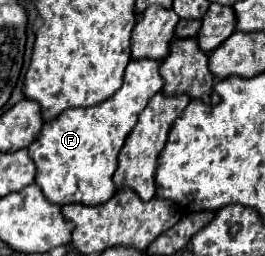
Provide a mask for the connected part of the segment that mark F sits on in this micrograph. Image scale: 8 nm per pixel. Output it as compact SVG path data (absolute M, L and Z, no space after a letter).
M132 59L116 95L90 109L66 109L54 121L44 123L40 139L28 147L28 155L36 163L36 183L48 201L58 205L100 205L116 193L112 175L118 167L118 153L142 109L164 85L158 67L160 63L154 59Z

